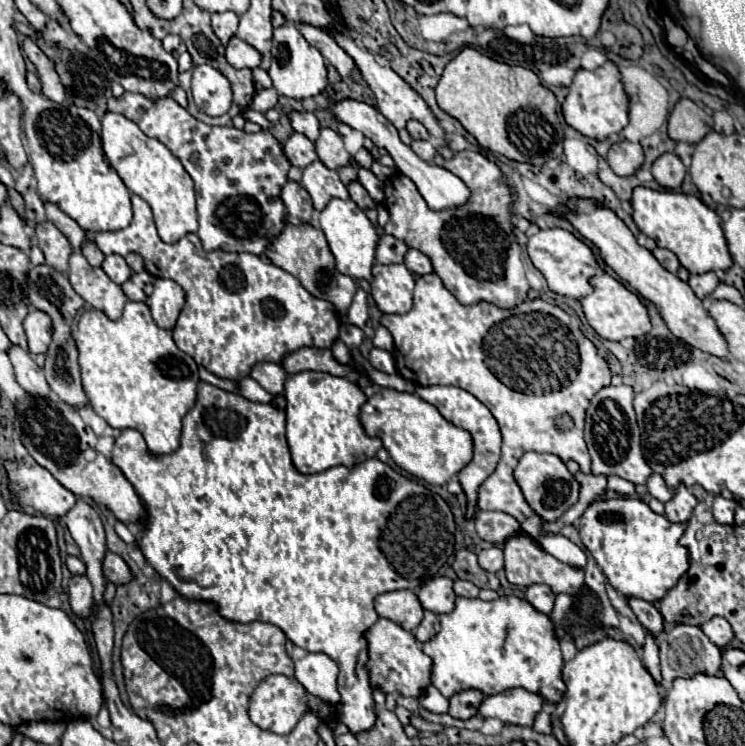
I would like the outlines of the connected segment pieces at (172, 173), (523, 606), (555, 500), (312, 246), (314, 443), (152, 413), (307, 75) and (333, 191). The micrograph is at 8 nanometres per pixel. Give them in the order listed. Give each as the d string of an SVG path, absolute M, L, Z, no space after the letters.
M107 112L101 120L101 142L109 164L121 176L125 186L141 196L153 210L159 238L167 244L177 242L185 234L197 232L197 210L195 210L195 188L191 176L185 172L183 164L171 154L171 150L155 138L149 138L141 128L127 120L123 114Z
M499 596L491 602L483 602L479 598L457 598L455 608L449 614L441 614L441 630L435 638L423 642L423 652L433 658L431 680L433 686L445 696L451 698L463 690L479 690L483 696L493 696L505 692L509 688L525 688L533 694L545 698L545 702L557 704L565 694L565 684L561 678L563 658L559 650L559 642L553 634L553 624L547 614L537 612L527 600L515 596Z
M527 452L515 466L515 482L519 484L525 502L541 518L541 522L557 522L563 512L567 512L579 496L579 482L567 470L565 462L555 454Z
M285 224L285 230L279 238L275 238L275 242L271 242L271 246L265 252L271 262L279 268L283 268L285 272L289 272L291 276L295 276L301 286L311 292L317 298L323 298L327 302L331 302L335 306L335 312L339 314L341 320L347 320L347 310L351 306L351 300L357 292L355 282L349 276L343 276L337 272L335 268L335 258L327 246L325 234L309 224Z
M299 372L287 378L287 442L293 466L301 474L317 474L333 466L357 466L373 458L381 448L379 438L369 438L359 422L359 410L365 404L363 390L349 378L323 372Z
M127 302L123 316L119 320L109 320L103 312L91 310L83 312L77 324L75 344L79 350L79 366L81 366L81 382L83 392L87 394L89 408L101 416L111 428L133 428L141 432L141 436L147 442L147 448L153 454L171 454L179 448L179 436L181 436L181 418L185 412L195 404L197 398L197 382L199 372L197 364L191 356L183 354L169 330L159 328L149 308L143 302Z
M287 22L279 28L273 30L273 62L269 68L269 76L273 80L273 88L277 90L279 96L295 98L295 100L305 100L305 98L315 98L317 94L325 92L327 88L327 68L323 62L321 52L311 46L301 32L295 28L295 24Z
M315 160L311 166L303 168L301 186L309 192L315 210L323 210L331 198L349 198L349 192L339 180L339 174L335 170L329 170L321 160Z

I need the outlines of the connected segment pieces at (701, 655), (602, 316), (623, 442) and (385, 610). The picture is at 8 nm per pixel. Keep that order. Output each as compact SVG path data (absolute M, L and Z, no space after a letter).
M677 624L673 630L661 636L659 658L661 658L661 674L665 682L673 682L675 678L691 678L697 672L719 674L721 670L721 650L715 644L711 644L711 640L701 632L701 628L687 624Z
M597 274L595 278L591 278L591 286L593 292L587 294L585 298L581 298L581 308L583 314L587 318L587 322L591 324L591 328L605 340L621 340L627 336L643 336L651 330L651 322L649 322L649 314L643 306L643 302L639 300L639 296L631 290L627 290L619 280L615 280L609 274Z
M605 386L591 398L591 408L587 410L585 442L593 460L591 472L601 476L619 476L633 484L645 484L651 476L651 468L643 458L639 426L633 412L633 388L631 386Z
M413 590L379 594L375 598L375 610L379 616L403 626L405 630L415 630L423 620L423 606L419 604Z

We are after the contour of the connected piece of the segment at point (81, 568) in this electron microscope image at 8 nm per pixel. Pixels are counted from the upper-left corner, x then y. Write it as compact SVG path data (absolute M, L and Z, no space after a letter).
M67 556L67 560L65 560L65 566L69 568L69 572L71 572L71 574L85 576L85 570L87 570L87 566L85 566L85 562L83 562L79 556Z

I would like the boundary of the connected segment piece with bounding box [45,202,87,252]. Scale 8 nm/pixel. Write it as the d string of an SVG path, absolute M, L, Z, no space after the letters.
M45 202L45 212L47 212L47 220L53 222L53 224L65 234L65 238L69 240L73 252L81 252L81 246L83 246L85 240L87 240L87 238L85 238L85 230L83 230L75 220L71 220L65 212L61 212L55 204Z

